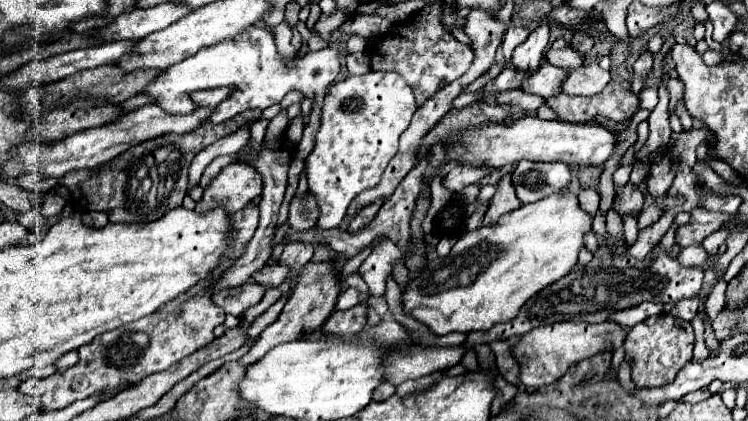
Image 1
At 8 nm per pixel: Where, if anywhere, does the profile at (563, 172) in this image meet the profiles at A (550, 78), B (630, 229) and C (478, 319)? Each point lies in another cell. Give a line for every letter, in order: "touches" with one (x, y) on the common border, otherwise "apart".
A: apart
B: apart
C: touches (545, 197)

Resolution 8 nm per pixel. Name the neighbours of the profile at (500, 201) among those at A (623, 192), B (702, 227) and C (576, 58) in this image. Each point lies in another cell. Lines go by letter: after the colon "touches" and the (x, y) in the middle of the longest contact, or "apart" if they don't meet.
A: apart
B: apart
C: apart

